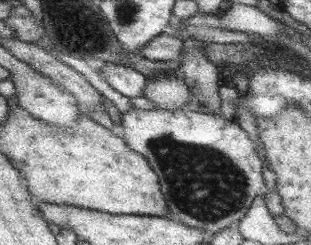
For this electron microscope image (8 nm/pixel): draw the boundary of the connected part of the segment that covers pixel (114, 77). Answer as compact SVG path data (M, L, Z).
M106 63L98 72L109 85L127 98L143 96L148 77L126 65Z

